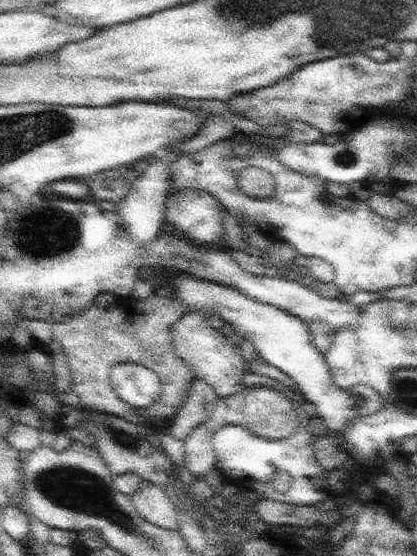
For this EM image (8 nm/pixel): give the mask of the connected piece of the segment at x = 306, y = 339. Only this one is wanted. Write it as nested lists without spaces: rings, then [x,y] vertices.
[[[172,272],[169,276],[175,296],[189,307],[189,311],[203,311],[206,316],[219,316],[232,326],[235,333],[250,340],[258,354],[269,364],[289,375],[297,383],[297,388],[306,401],[315,405],[316,412],[327,429],[345,432],[347,423],[351,424],[353,418],[362,416],[354,405],[355,399],[351,391],[343,390],[335,384],[325,355],[313,342],[309,323],[283,308],[257,302],[231,286],[201,279],[187,272]]]

